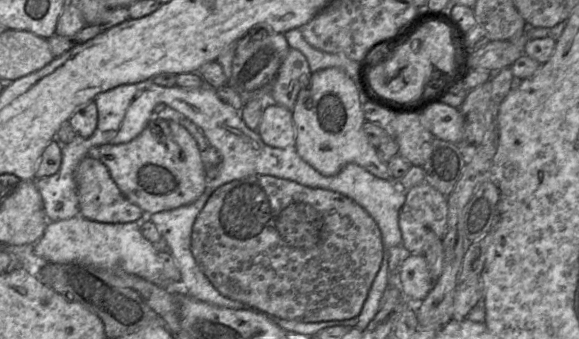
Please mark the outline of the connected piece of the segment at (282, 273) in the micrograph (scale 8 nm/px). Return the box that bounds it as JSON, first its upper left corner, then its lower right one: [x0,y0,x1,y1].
[191,175,383,323]

